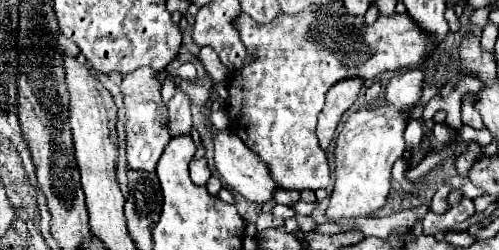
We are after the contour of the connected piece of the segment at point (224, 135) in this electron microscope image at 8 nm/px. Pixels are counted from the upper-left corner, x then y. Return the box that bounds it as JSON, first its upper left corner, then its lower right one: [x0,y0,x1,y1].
[214,132,280,204]

